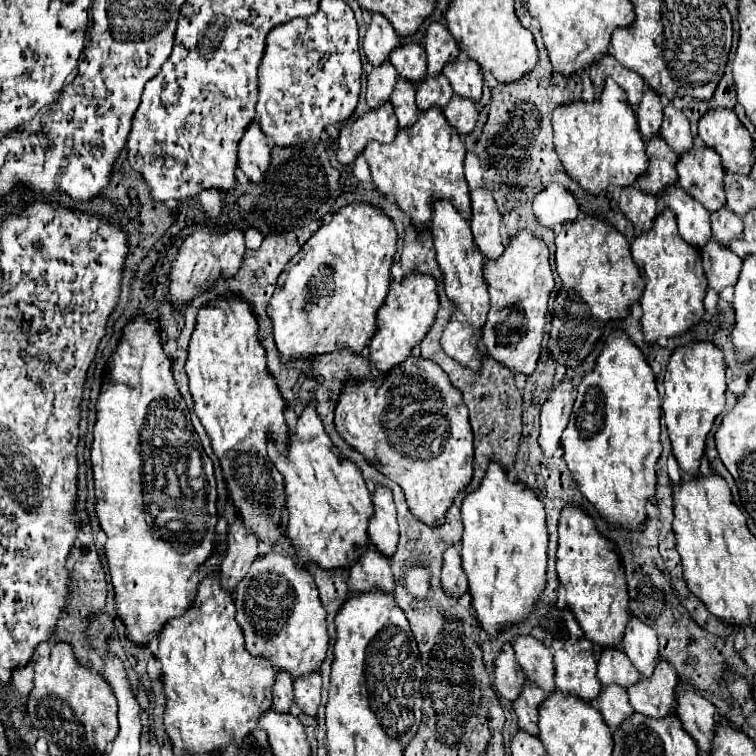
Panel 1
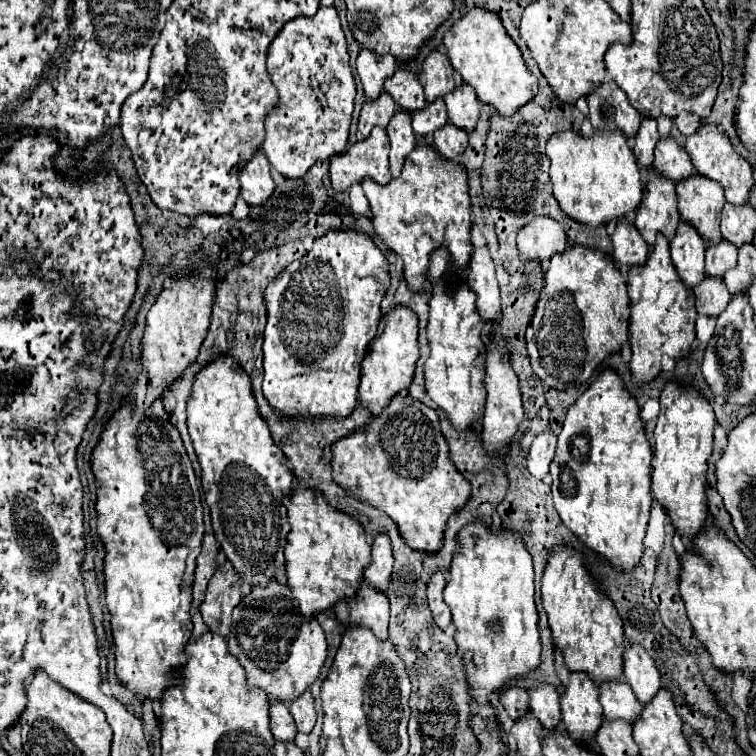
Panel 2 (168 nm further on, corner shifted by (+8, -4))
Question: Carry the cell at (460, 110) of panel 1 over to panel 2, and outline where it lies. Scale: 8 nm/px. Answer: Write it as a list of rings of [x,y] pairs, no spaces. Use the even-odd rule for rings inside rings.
[[[443,126],[433,134],[433,150],[445,160],[459,160],[467,148],[467,132],[455,126]]]

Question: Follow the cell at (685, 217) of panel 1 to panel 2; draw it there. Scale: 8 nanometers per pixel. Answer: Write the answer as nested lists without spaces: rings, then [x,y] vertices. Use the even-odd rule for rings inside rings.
[[[681,222],[675,238],[671,240],[671,260],[675,270],[679,272],[679,278],[689,288],[695,288],[695,284],[699,284],[705,278],[703,254],[705,254],[703,238],[695,232],[691,224]]]

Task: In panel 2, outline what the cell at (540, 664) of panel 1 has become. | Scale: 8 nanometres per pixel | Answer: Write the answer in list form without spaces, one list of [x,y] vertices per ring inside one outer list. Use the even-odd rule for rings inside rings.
[[[539,686],[529,692],[531,698],[531,714],[547,728],[555,730],[561,724],[561,706],[559,694],[553,686]]]

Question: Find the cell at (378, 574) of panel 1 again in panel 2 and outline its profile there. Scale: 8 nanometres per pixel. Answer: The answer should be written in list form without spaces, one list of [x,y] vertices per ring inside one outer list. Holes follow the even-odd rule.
[[[365,582],[351,602],[345,600],[335,606],[335,616],[343,626],[365,626],[379,640],[387,640],[389,598],[383,592],[369,588]]]

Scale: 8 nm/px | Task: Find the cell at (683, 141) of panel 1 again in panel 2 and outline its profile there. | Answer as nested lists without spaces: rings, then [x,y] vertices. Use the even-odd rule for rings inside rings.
[[[661,138],[655,148],[653,168],[657,174],[673,180],[675,184],[693,176],[693,164],[685,150],[673,138]]]

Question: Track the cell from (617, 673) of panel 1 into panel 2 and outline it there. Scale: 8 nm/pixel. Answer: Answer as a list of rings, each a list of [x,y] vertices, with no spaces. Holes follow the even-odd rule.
[[[605,682],[599,686],[599,702],[603,706],[603,714],[607,720],[627,720],[633,724],[643,706],[635,700],[635,694],[627,682]]]

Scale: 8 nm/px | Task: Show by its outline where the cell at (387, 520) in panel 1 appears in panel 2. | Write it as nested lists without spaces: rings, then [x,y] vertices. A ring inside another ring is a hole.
[[[379,534],[373,542],[373,560],[365,570],[365,582],[369,582],[371,588],[385,592],[389,590],[393,570],[393,554],[391,554],[391,542],[385,534]]]

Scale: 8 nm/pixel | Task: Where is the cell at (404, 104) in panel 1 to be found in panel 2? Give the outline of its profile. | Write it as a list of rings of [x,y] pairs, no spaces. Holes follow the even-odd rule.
[[[397,110],[393,120],[387,126],[387,134],[389,134],[389,142],[391,142],[391,154],[389,154],[391,176],[397,178],[401,174],[401,168],[403,168],[405,160],[409,158],[411,150],[417,146],[415,134],[411,130],[411,116],[405,110]]]

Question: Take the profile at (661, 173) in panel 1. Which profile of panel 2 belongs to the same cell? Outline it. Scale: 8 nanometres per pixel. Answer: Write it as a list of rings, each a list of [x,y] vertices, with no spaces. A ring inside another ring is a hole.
[[[653,168],[647,170],[647,176],[647,194],[643,196],[643,204],[637,208],[635,228],[639,230],[647,246],[653,246],[657,234],[663,234],[671,240],[671,234],[675,234],[681,218],[677,212],[675,184],[659,176]]]

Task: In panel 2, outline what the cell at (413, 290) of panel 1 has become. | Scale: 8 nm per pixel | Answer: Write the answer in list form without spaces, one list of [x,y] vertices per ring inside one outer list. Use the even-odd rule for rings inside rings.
[[[397,306],[379,322],[377,336],[371,344],[369,354],[361,364],[361,384],[359,384],[359,404],[365,408],[385,408],[391,404],[395,394],[409,388],[415,376],[415,362],[419,360],[417,314],[405,306]]]

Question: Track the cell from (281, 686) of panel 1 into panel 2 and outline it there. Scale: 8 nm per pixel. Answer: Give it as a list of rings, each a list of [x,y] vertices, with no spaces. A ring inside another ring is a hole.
[[[273,702],[269,712],[271,712],[271,732],[273,732],[275,740],[293,742],[297,730],[295,730],[295,724],[293,724],[289,708],[281,706],[281,702]]]

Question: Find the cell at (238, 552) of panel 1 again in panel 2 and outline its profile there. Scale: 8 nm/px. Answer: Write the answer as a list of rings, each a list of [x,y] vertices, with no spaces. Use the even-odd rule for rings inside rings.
[[[225,562],[213,574],[207,586],[205,600],[199,606],[203,622],[209,626],[211,632],[227,638],[231,630],[231,612],[239,602],[239,576],[235,574],[231,562]]]

